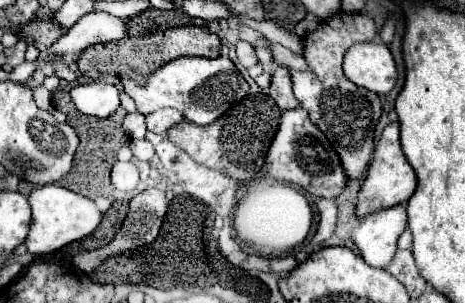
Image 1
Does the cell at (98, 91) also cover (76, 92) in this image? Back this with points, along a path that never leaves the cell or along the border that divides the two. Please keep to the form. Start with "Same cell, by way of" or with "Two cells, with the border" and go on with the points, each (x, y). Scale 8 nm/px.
Same cell, by way of (87, 93)

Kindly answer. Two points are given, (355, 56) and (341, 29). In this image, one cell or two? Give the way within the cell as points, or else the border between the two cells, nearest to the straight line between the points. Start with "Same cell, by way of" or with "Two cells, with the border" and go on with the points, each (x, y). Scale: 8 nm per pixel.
Two cells, with the border (376, 40), (358, 43), (350, 47), (345, 52), (343, 70), (346, 77), (352, 83), (368, 91), (373, 91), (379, 96)

